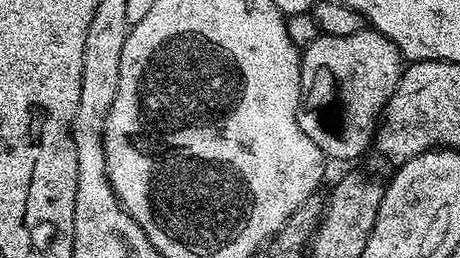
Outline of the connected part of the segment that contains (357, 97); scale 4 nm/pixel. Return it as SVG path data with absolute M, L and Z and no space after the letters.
M371 27L359 29L354 35L346 35L345 37L325 37L323 35L317 37L314 43L310 43L308 49L303 50L300 59L300 99L302 102L300 126L302 127L302 131L321 151L323 151L325 158L332 160L333 157L336 161L352 161L355 157L362 156L373 144L374 134L380 115L383 113L386 103L390 99L390 95L394 95L394 87L398 83L401 72L402 58L398 51L398 47L390 39L386 39L386 35L376 32L376 30Z

